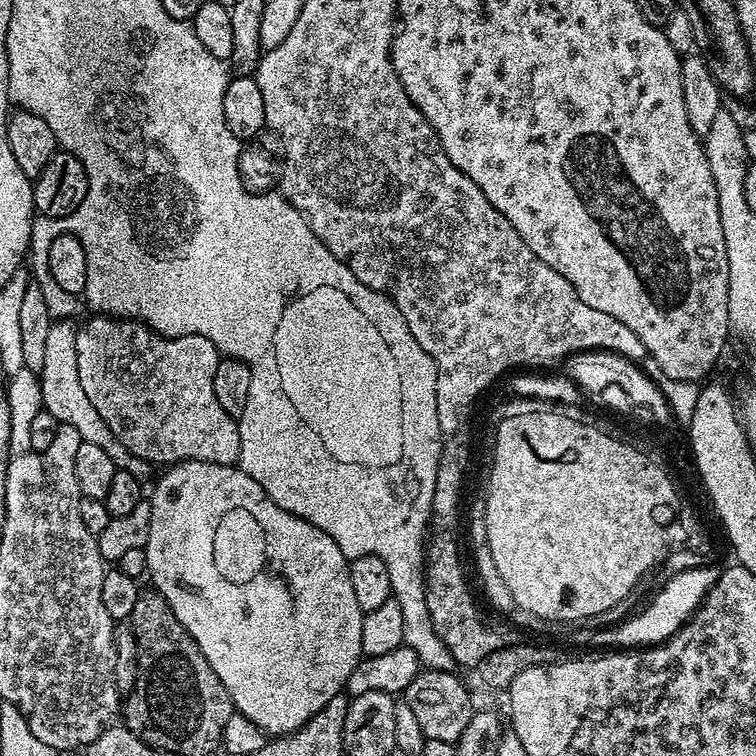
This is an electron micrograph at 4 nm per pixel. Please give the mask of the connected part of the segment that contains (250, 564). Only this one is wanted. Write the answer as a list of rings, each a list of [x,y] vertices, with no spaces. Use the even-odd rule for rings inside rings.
[[[179,460],[176,464],[167,465],[160,477],[155,477],[156,485],[150,495],[150,526],[148,527],[148,544],[144,547],[144,553],[148,559],[147,575],[152,576],[151,587],[166,598],[170,610],[174,610],[174,618],[186,626],[190,638],[202,650],[206,662],[210,662],[210,670],[218,674],[222,686],[232,699],[233,709],[239,715],[250,718],[254,726],[261,728],[269,737],[289,736],[297,732],[314,714],[318,714],[330,702],[330,698],[341,695],[345,691],[350,674],[354,666],[362,658],[362,622],[364,612],[354,599],[354,589],[350,586],[350,570],[348,569],[349,557],[338,550],[338,542],[326,534],[326,530],[318,530],[310,522],[282,510],[254,482],[254,478],[246,475],[239,466],[231,464],[215,464],[214,462],[202,462],[201,460]]]

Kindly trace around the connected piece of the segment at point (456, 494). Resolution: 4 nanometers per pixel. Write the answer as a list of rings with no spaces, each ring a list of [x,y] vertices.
[[[448,438],[443,441],[440,450],[440,461],[438,462],[438,478],[434,478],[434,498],[432,499],[432,518],[430,521],[430,531],[426,536],[426,555],[424,558],[424,585],[426,586],[426,610],[430,610],[430,622],[434,622],[434,634],[438,634],[438,638],[442,638],[442,646],[446,646],[446,650],[450,650],[452,657],[456,659],[457,665],[462,669],[475,669],[482,662],[482,658],[486,658],[486,654],[494,654],[494,650],[502,650],[506,646],[517,643],[518,636],[516,632],[508,624],[502,621],[484,620],[482,613],[476,609],[476,600],[472,597],[472,592],[468,589],[468,580],[464,577],[464,572],[460,569],[460,548],[456,545],[456,519],[462,516],[462,508],[460,512],[460,487],[464,484],[464,467],[468,464],[468,444],[464,440],[456,440],[460,438]]]

